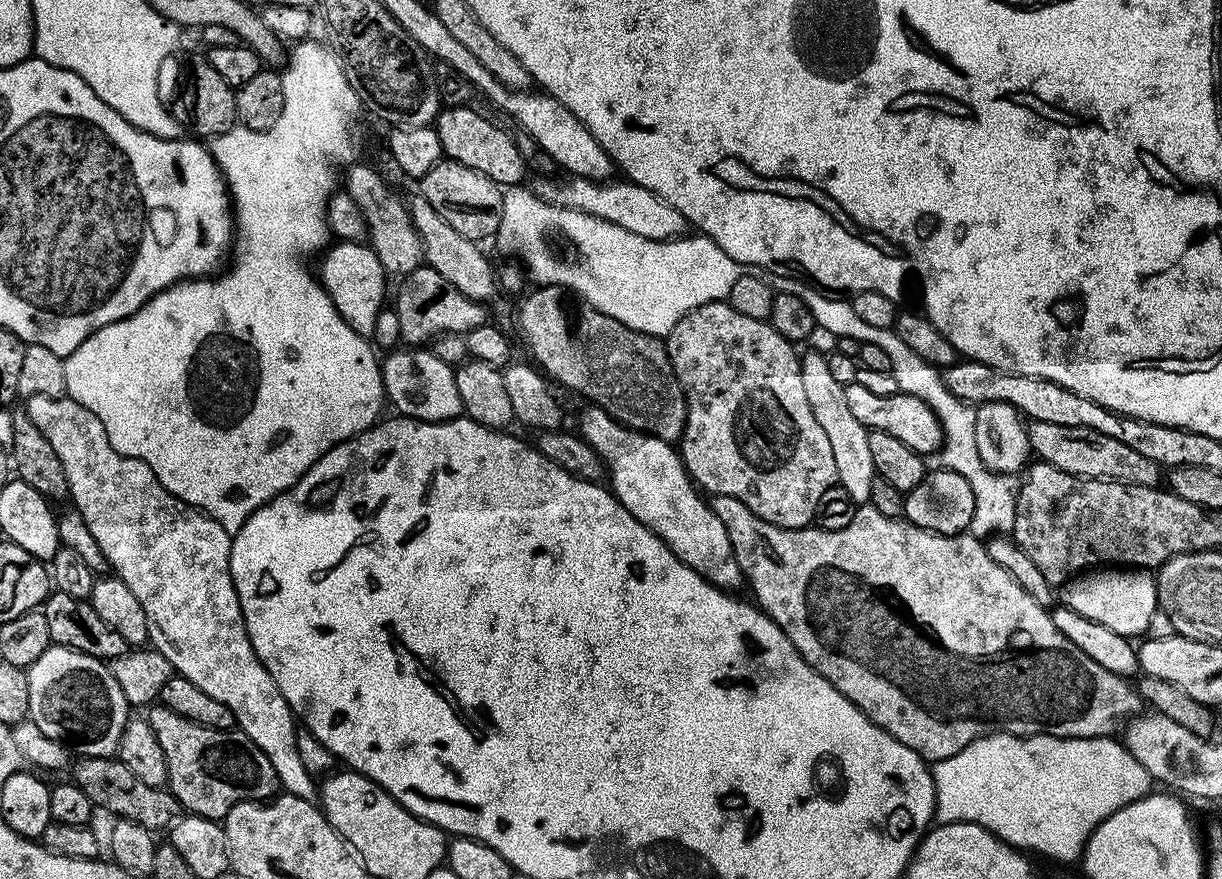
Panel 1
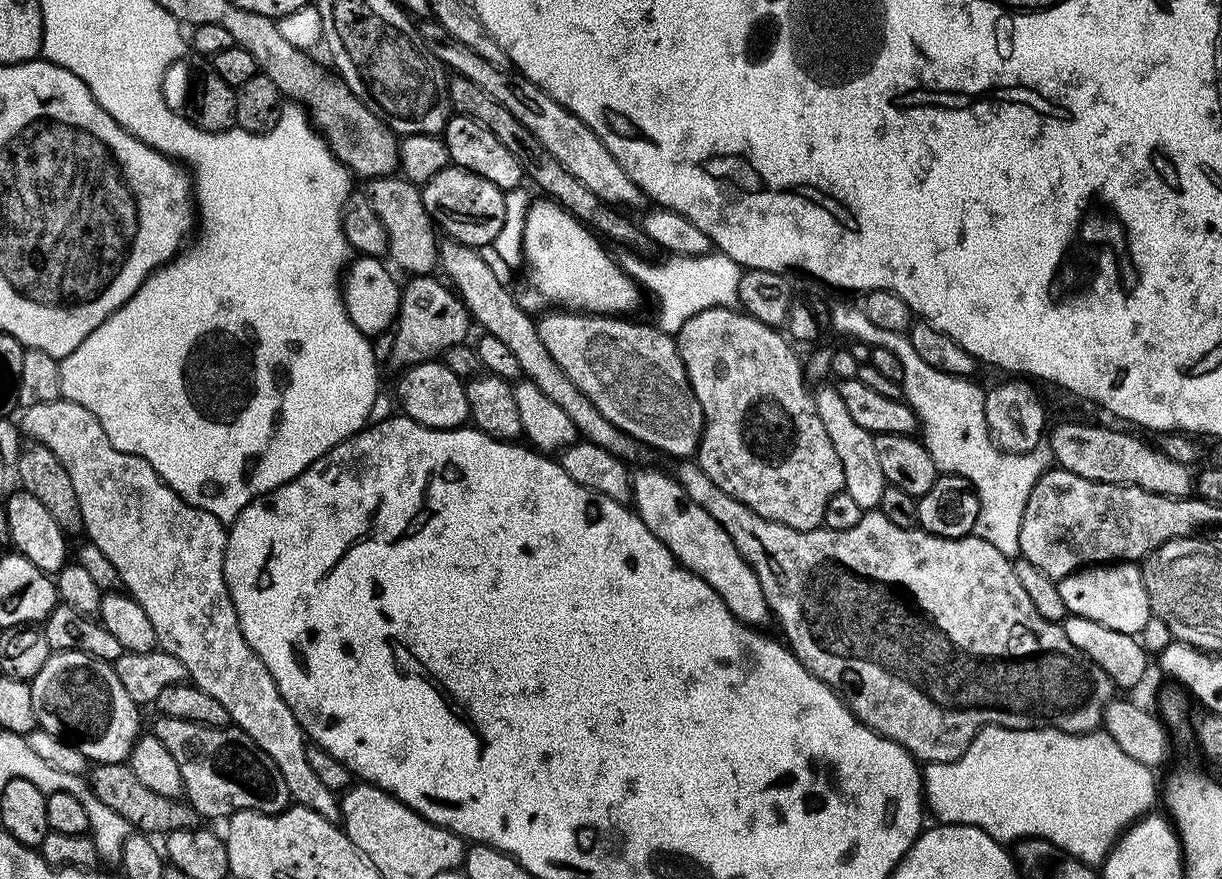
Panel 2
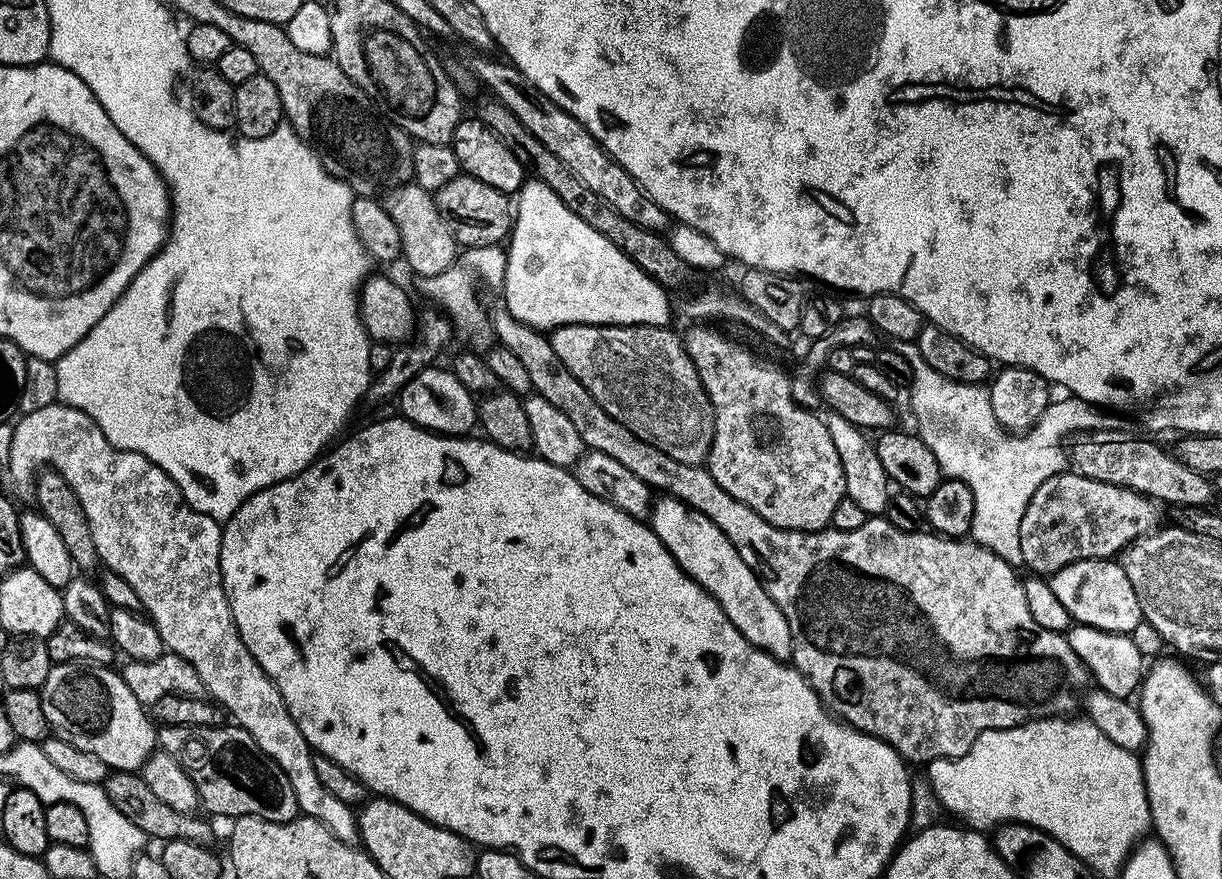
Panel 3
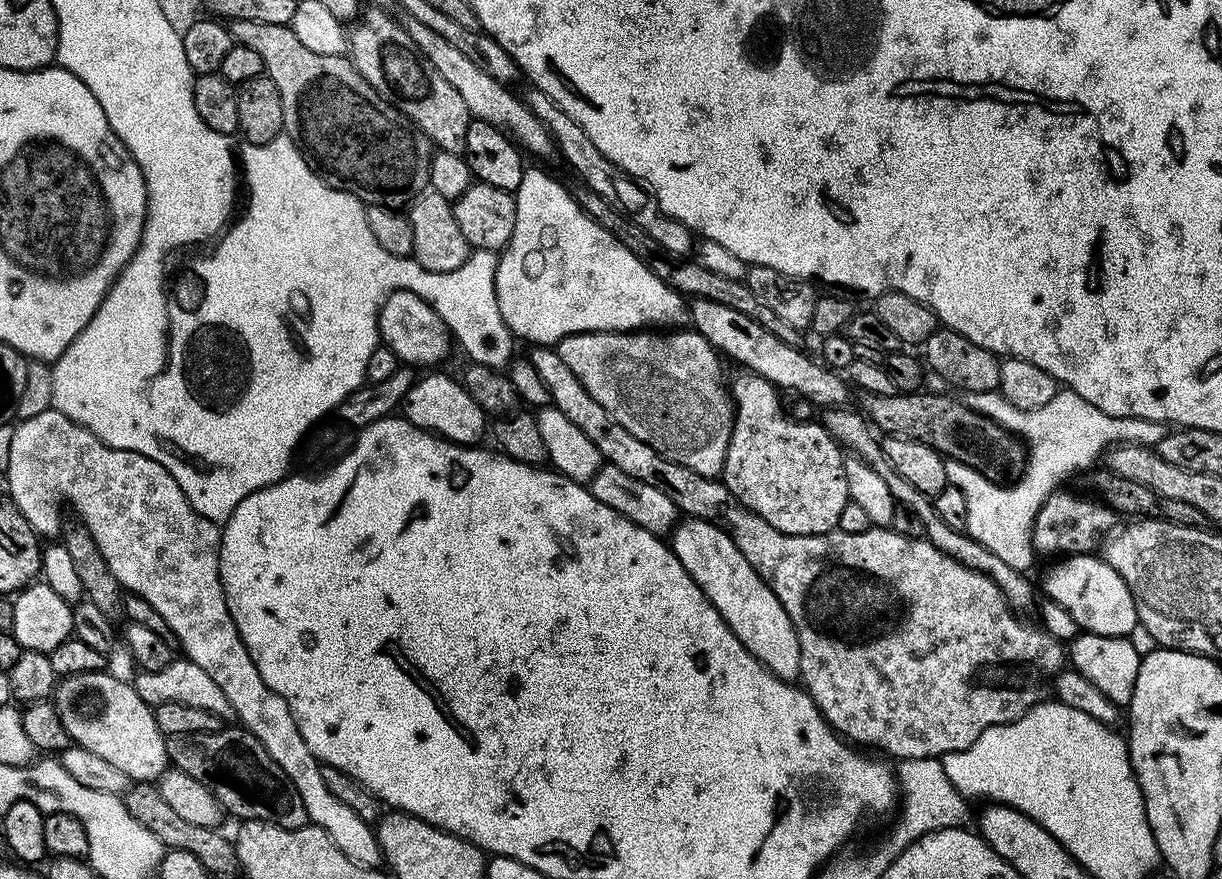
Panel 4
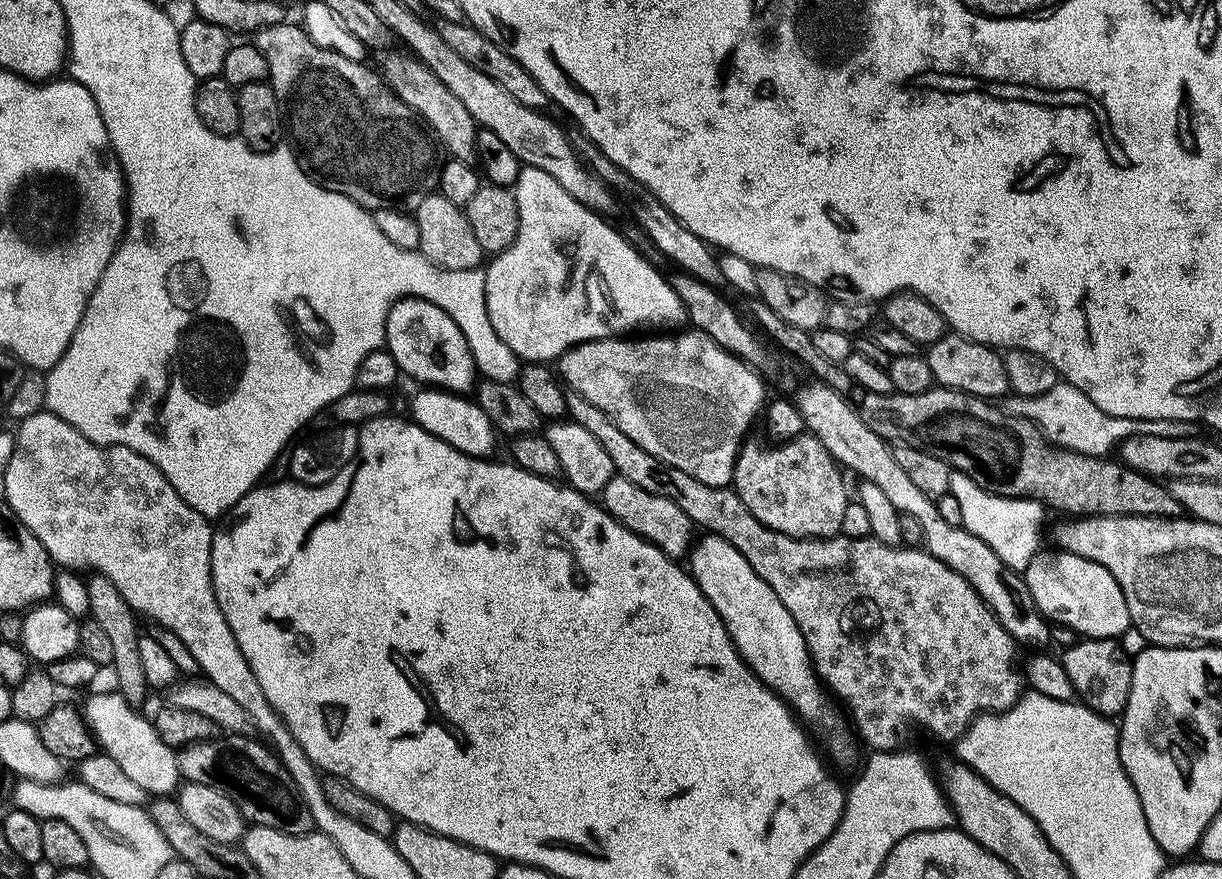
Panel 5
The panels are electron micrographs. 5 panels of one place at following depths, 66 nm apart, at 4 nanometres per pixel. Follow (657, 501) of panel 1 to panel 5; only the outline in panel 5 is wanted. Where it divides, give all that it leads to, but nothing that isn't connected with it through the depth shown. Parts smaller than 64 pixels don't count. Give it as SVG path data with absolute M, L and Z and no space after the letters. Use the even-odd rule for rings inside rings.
M711 534L701 537L690 548L690 575L702 594L706 594L710 606L718 610L718 618L722 618L740 657L748 663L752 673L785 701L805 725L817 724L822 731L828 732L828 752L838 763L850 763L856 756L857 748L853 733L844 732L845 717L838 711L837 705L822 687L820 677L812 669L806 638L802 630L798 630L798 622L794 622L790 610L782 606L782 598L778 598L778 594L774 594L774 590L770 590L770 586L766 586L758 574L754 574L754 566L750 566L750 562L746 562L746 558L742 558L742 554L730 546L730 542Z

